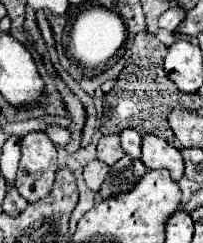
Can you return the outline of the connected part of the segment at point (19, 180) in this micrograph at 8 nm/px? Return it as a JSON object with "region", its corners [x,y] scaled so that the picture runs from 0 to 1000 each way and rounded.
{"region":[[[158,539],[99,580],[108,646],[79,712],[79,770],[128,827],[187,827],[246,802],[286,704],[276,597],[207,539]]]}

